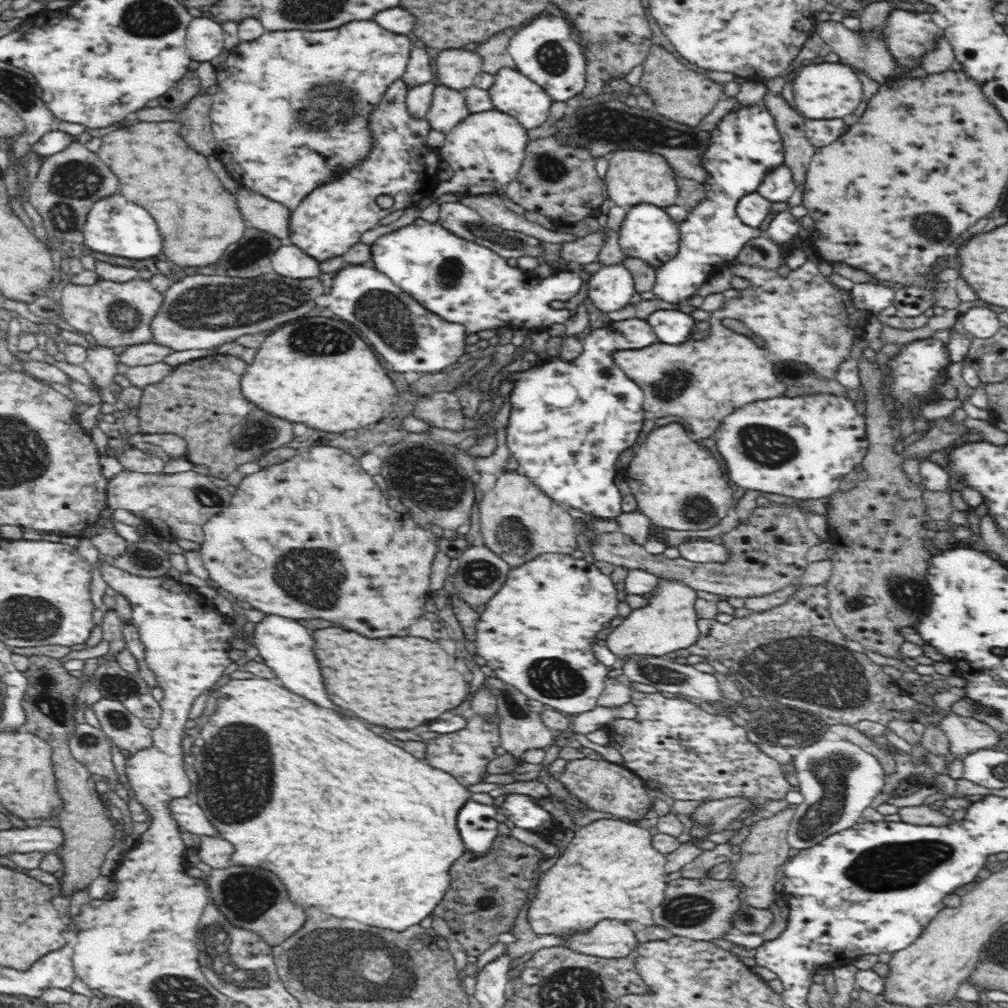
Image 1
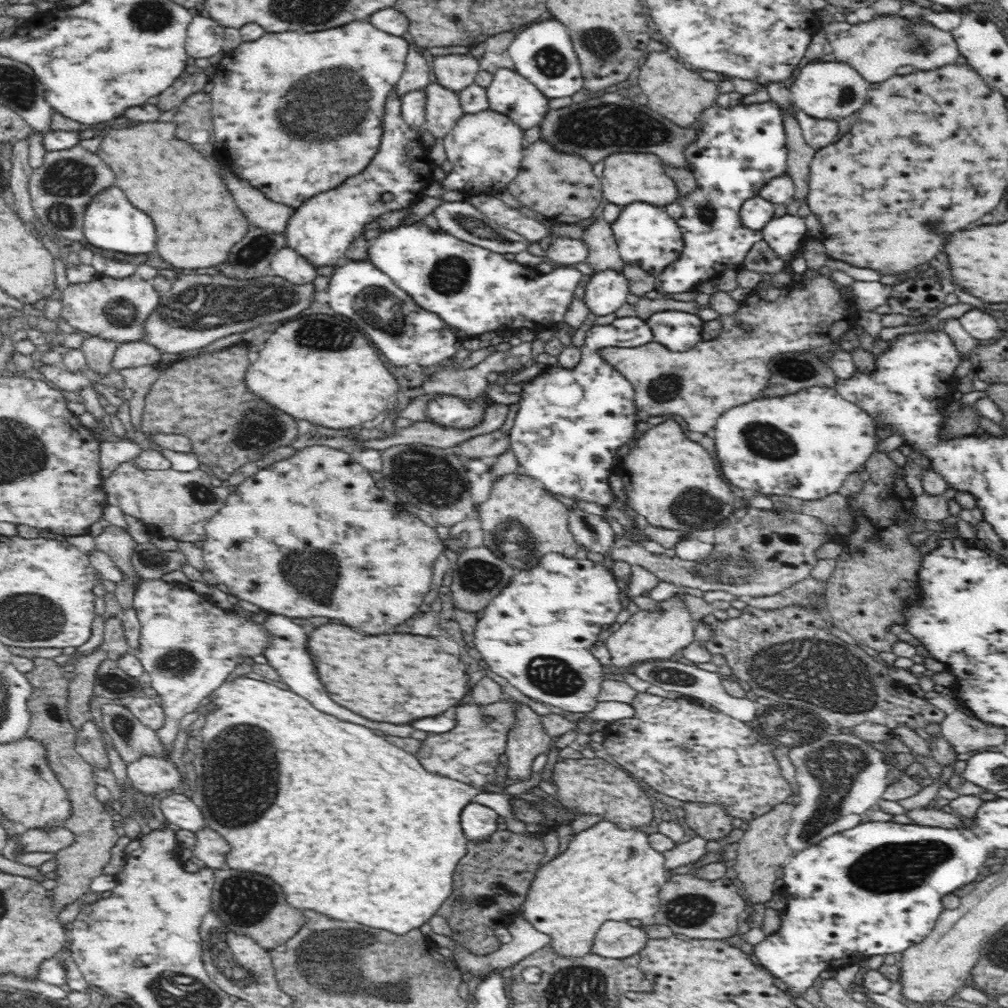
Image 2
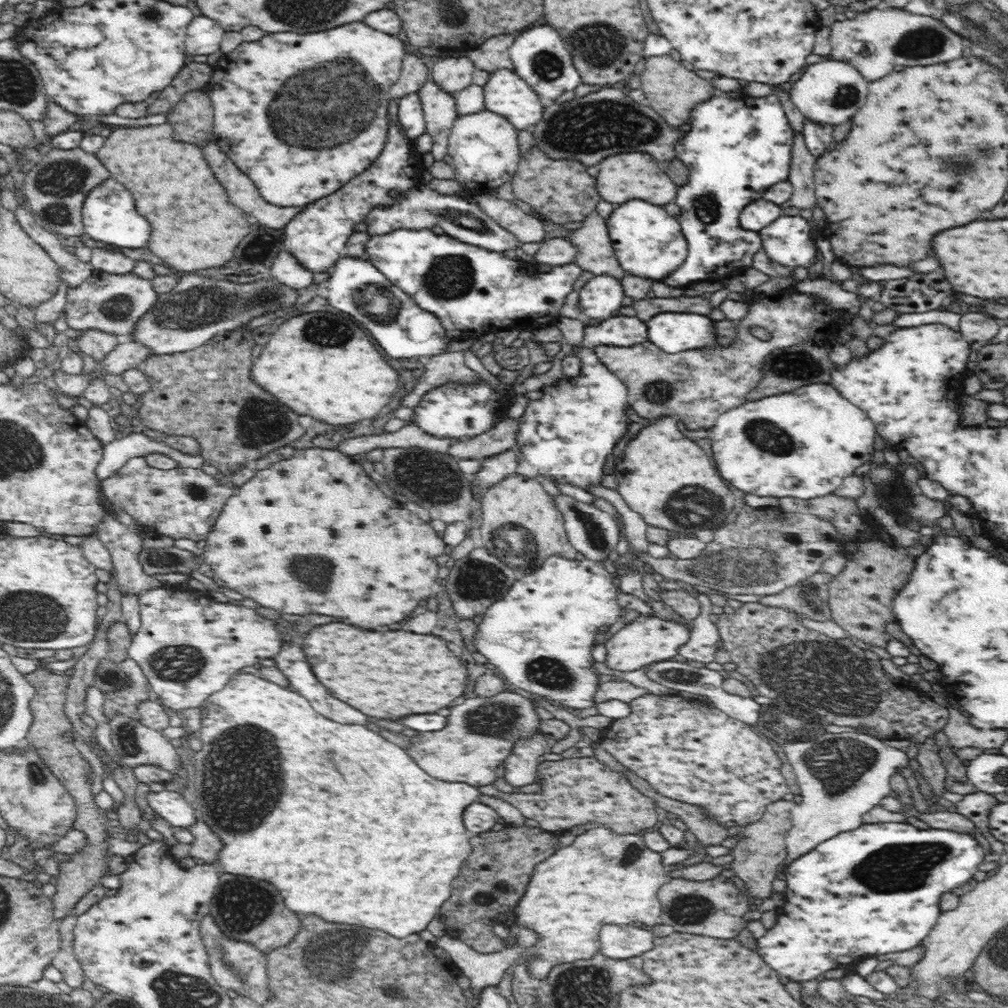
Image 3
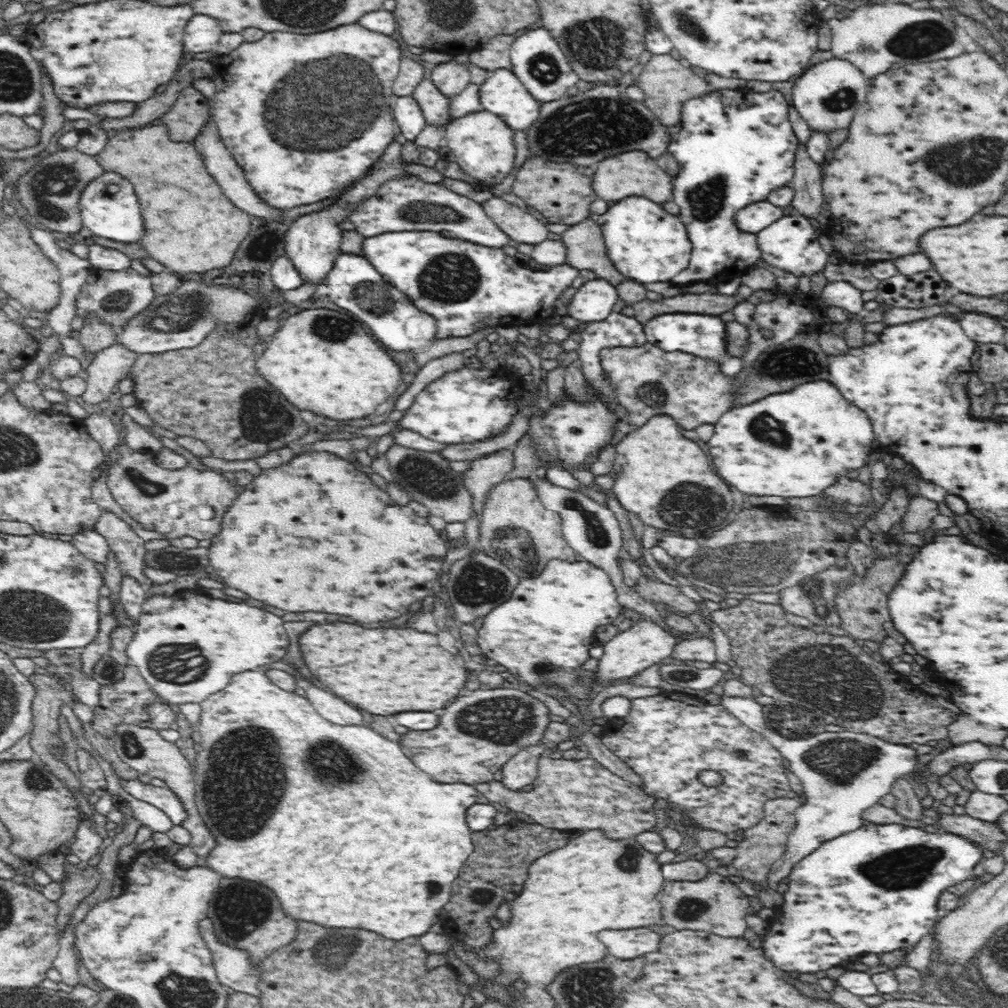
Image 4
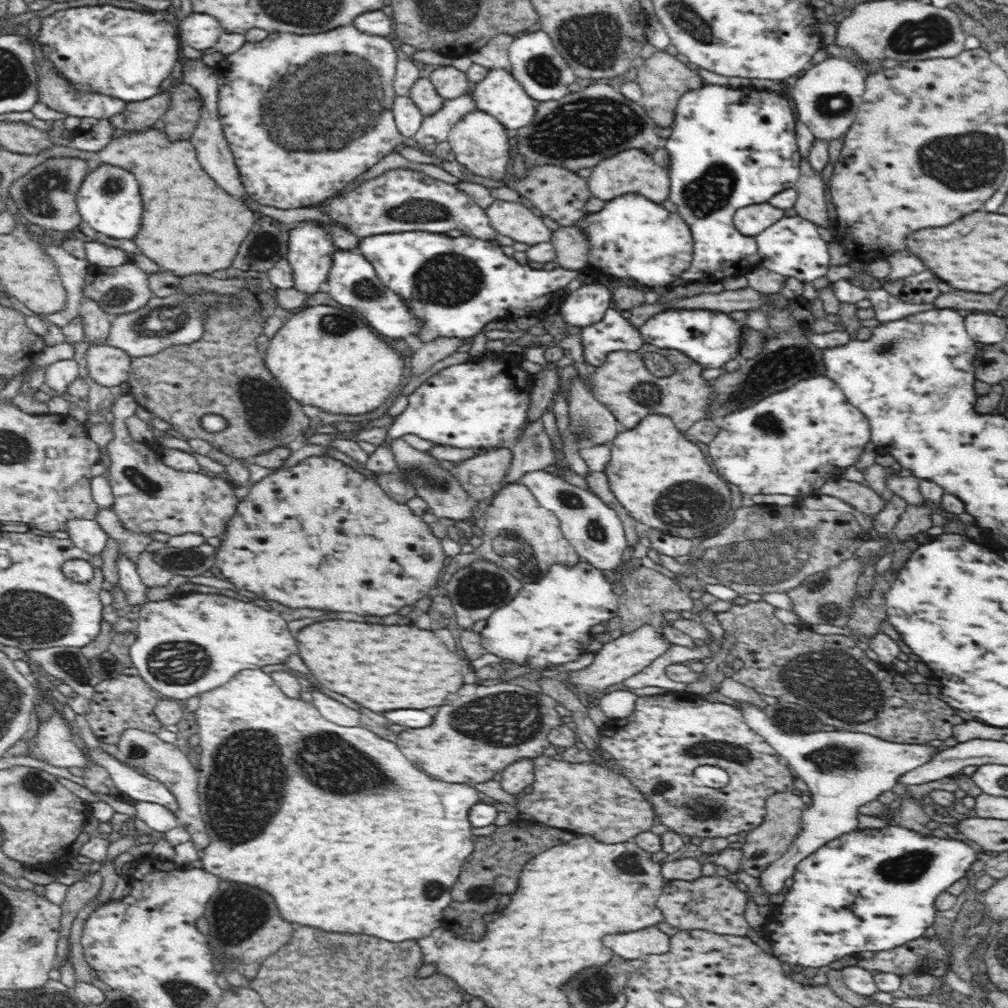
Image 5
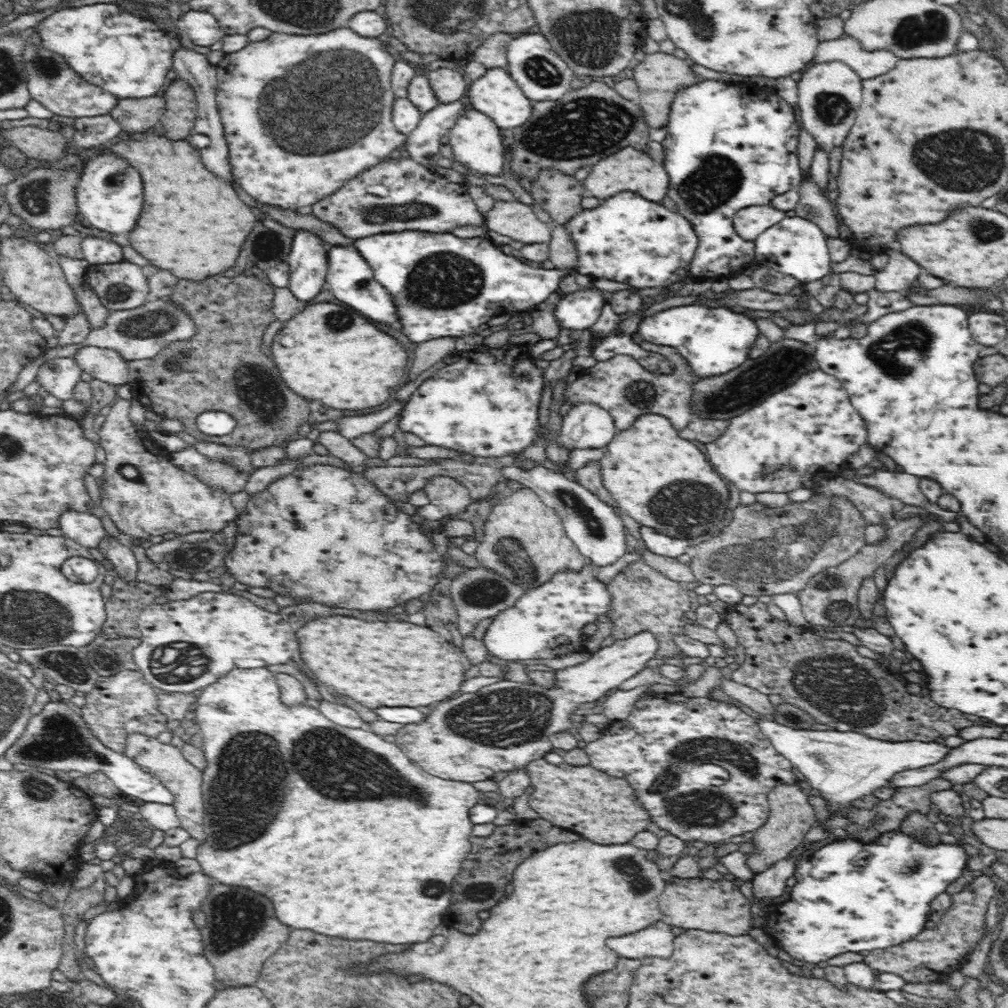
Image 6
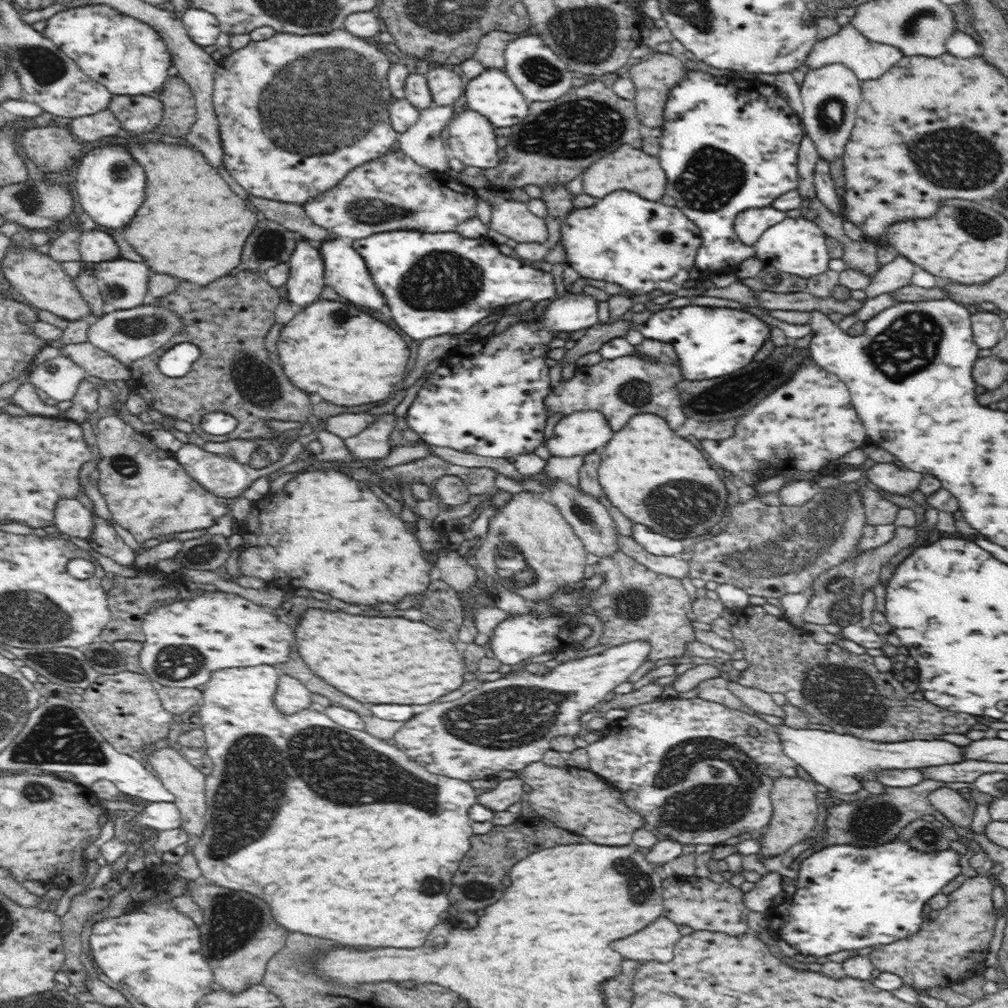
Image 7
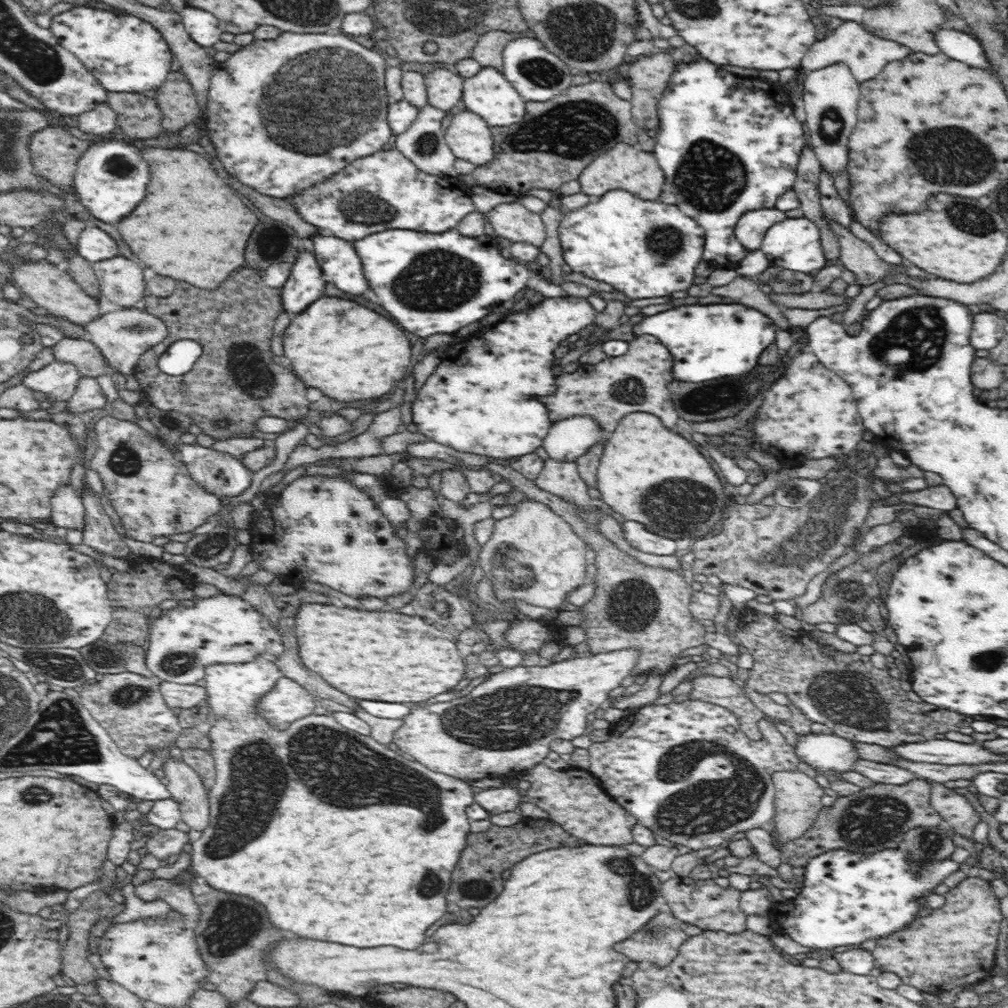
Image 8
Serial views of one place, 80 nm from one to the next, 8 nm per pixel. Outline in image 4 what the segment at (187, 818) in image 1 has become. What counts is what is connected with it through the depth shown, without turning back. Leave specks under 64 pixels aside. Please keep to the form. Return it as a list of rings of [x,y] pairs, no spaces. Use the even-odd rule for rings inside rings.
[[[139,779],[121,780],[120,786],[132,797],[160,808],[174,826],[181,826],[182,822],[188,818],[182,800],[168,787],[160,788],[152,784],[142,784]]]

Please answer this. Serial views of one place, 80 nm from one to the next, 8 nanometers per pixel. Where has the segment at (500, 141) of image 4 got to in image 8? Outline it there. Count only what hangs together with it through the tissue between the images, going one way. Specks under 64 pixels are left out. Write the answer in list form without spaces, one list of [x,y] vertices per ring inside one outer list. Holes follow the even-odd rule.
[[[463,107],[452,112],[444,140],[456,158],[468,160],[472,166],[485,165],[495,153],[495,142],[488,123]]]

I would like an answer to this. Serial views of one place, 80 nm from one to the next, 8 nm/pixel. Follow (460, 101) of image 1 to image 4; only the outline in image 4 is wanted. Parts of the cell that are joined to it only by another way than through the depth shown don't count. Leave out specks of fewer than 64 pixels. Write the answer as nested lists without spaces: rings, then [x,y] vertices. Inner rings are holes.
[[[422,79],[411,95],[419,104],[426,124],[435,126],[438,130],[448,128],[452,122],[452,113],[449,110],[450,98],[429,79]]]

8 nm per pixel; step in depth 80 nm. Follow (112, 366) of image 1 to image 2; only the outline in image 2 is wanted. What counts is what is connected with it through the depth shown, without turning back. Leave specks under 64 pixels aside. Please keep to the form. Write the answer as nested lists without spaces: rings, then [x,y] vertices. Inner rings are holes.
[[[85,335],[86,338],[79,348],[85,354],[87,363],[86,369],[92,370],[101,376],[110,374],[112,372],[112,358],[116,352],[116,345],[114,342],[104,342],[103,339],[90,335]]]

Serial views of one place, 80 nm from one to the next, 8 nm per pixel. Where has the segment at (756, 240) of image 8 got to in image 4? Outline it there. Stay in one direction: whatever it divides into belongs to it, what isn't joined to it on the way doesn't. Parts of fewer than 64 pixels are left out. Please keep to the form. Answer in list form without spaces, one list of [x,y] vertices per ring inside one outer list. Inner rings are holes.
[[[764,200],[745,206],[738,212],[735,221],[740,230],[756,235],[779,218],[782,218],[782,208],[774,206],[771,202]]]

